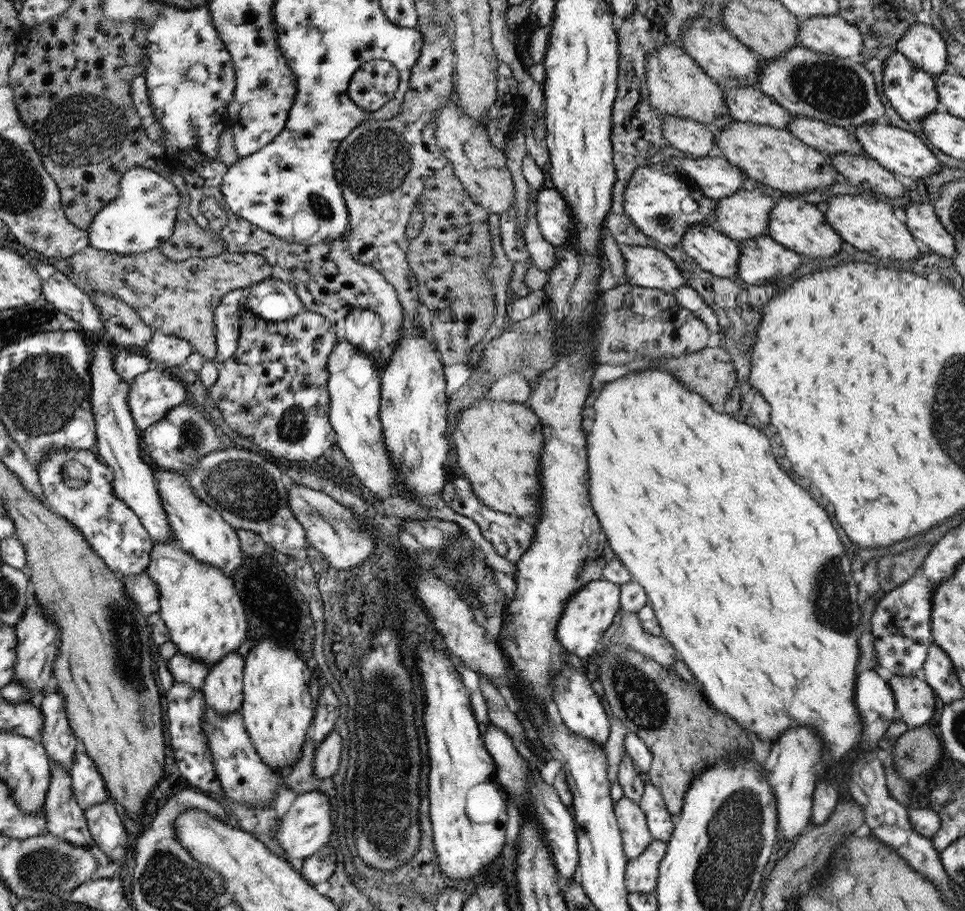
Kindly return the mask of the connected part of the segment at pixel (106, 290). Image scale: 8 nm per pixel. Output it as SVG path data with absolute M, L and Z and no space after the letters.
M89 245L70 260L72 274L68 278L86 293L112 294L126 302L150 327L166 335L187 340L204 360L216 357L216 307L228 292L246 288L272 274L271 265L254 253L226 251L208 258L170 260L160 250L121 255Z

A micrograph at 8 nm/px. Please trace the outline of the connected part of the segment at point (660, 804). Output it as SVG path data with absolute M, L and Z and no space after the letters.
M646 781L644 794L638 804L646 815L650 834L656 840L668 842L674 830L674 819L668 812L660 789Z

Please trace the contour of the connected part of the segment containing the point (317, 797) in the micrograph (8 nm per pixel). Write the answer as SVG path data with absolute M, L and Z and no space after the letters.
M320 790L298 795L290 806L286 815L280 819L276 831L276 842L282 844L286 856L291 860L303 860L315 855L323 846L330 842L332 822L330 811L332 805L330 797Z

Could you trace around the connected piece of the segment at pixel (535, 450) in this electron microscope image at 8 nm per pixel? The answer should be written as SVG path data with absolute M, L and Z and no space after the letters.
M482 395L474 405L458 413L450 430L460 475L469 480L483 504L509 515L538 516L541 493L537 466L543 448L543 432L537 413L527 404L494 401Z

